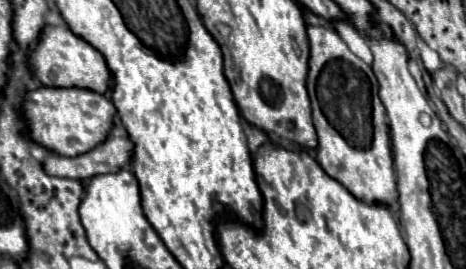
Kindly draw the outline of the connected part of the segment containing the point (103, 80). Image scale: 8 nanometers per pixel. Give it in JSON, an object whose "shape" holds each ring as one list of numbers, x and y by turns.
{"shape":[[66,25,62,27,46,27,42,31,42,37,34,51,28,57,28,67,34,77,38,77,44,85,48,87,80,87,80,89,90,89,102,95,110,95,112,91,112,71,106,65,104,55,90,47,82,37,74,35]]}

